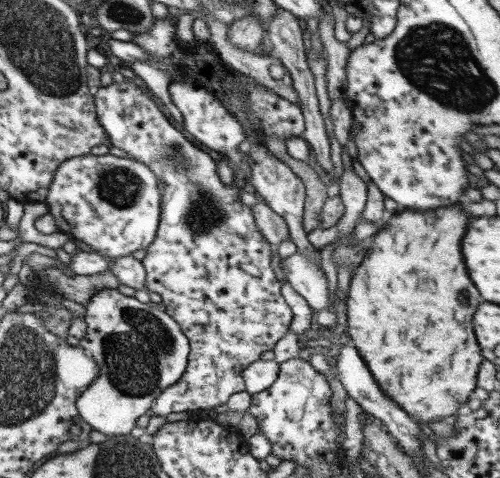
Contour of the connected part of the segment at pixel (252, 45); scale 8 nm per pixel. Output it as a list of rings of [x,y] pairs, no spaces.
[[[245,16],[229,26],[228,42],[233,47],[254,53],[264,41],[263,22],[255,16]]]

